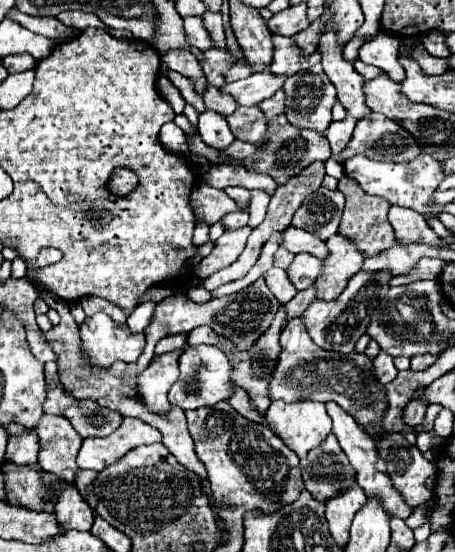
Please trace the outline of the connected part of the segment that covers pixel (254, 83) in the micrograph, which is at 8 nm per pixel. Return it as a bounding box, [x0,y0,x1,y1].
[222,70,288,106]

